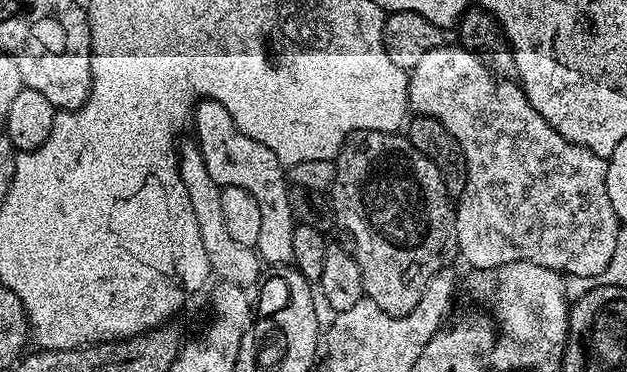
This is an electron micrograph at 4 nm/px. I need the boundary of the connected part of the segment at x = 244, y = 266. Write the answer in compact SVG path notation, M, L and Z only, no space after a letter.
M197 141L184 142L177 147L178 171L182 174L188 200L192 203L192 212L196 216L196 228L200 228L200 240L204 244L204 252L208 252L210 269L217 277L218 274L222 277L219 279L223 283L250 288L254 281L257 283L263 277L264 263L259 258L255 247L236 244L236 240L232 240L220 205L222 187L216 184L216 180L212 180L212 176L208 176L208 167L204 165L204 156L200 152Z

